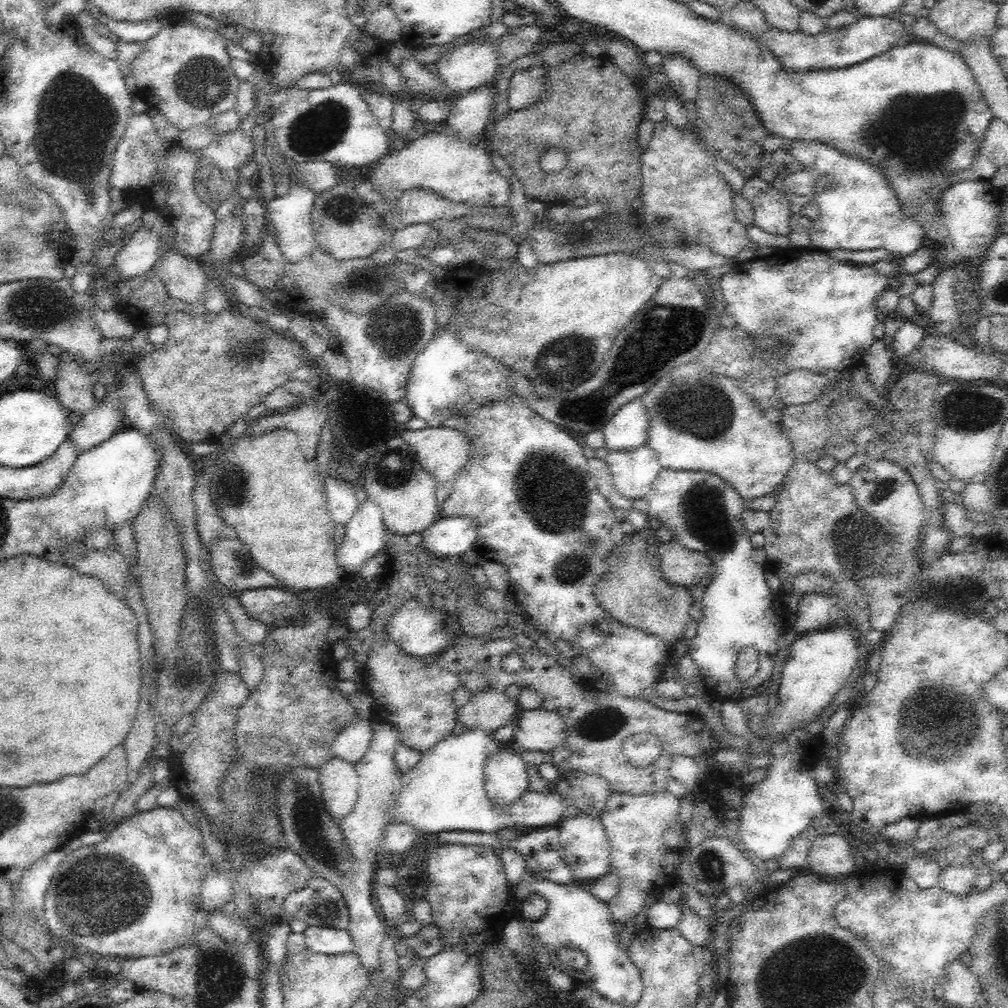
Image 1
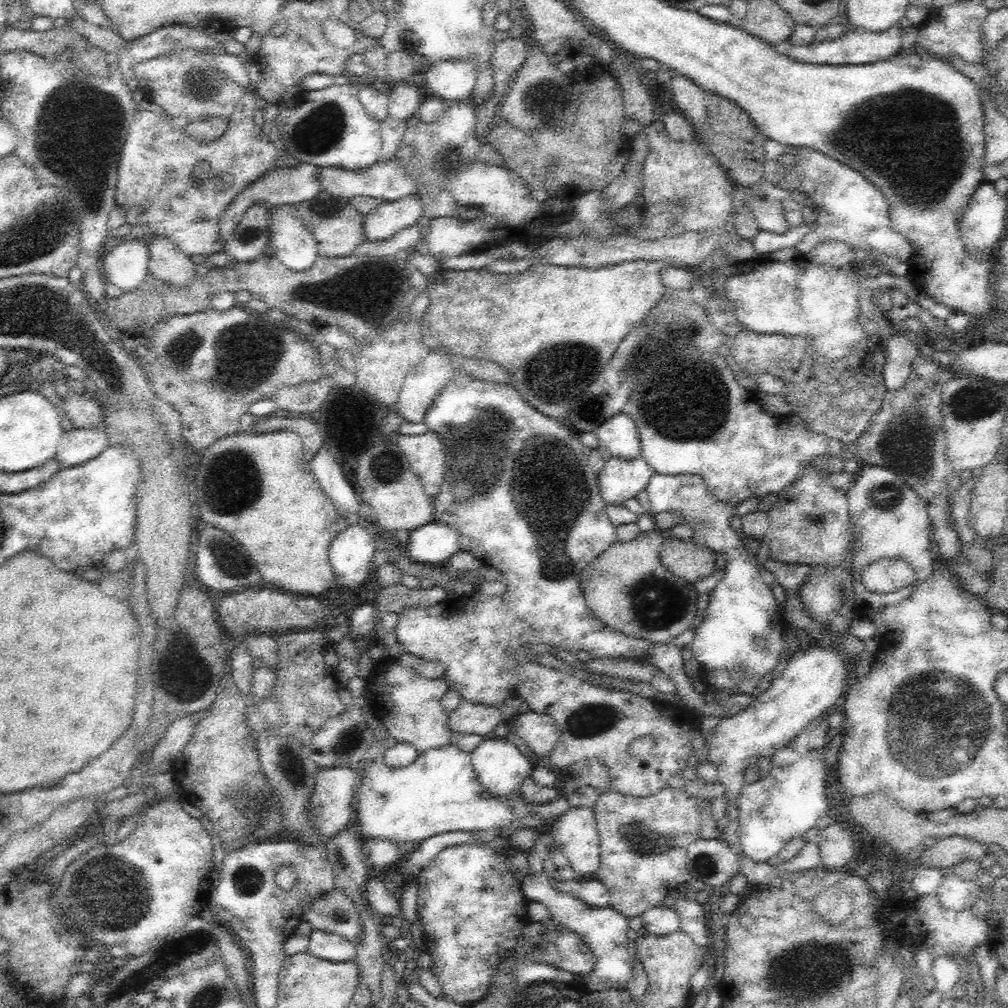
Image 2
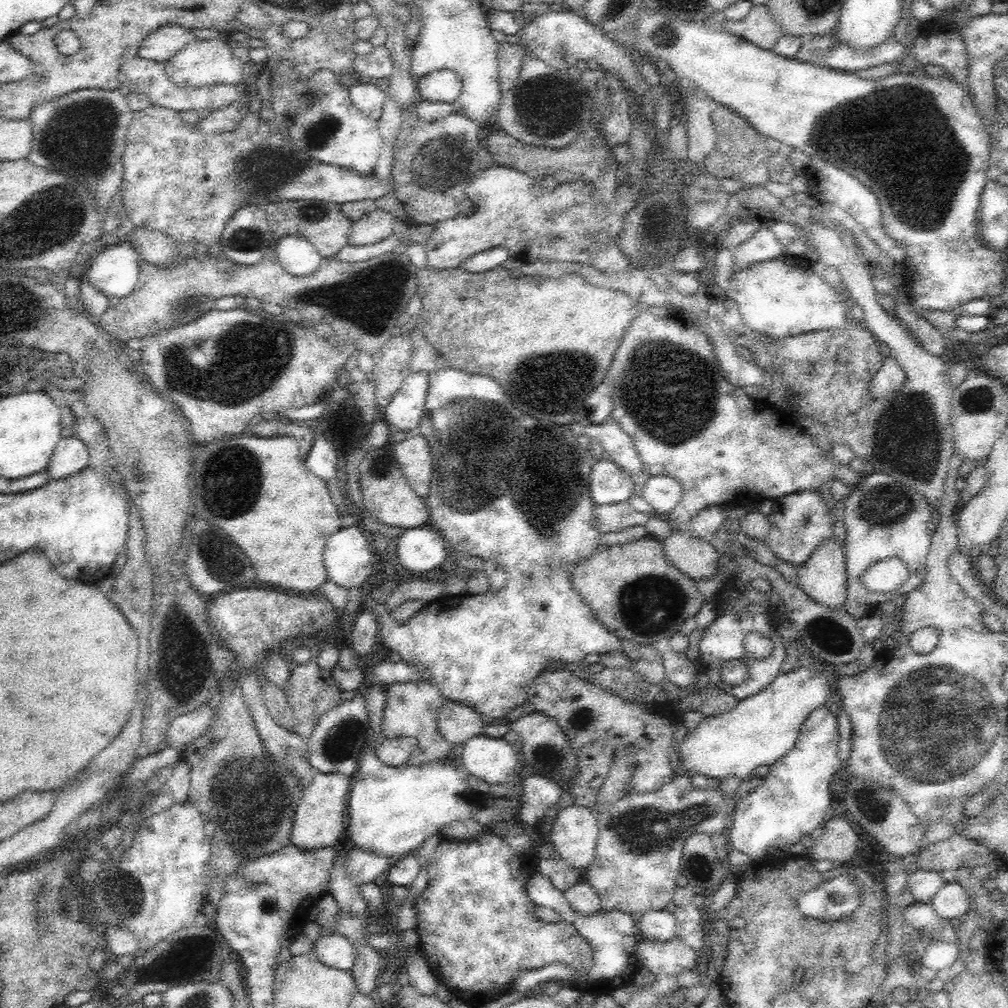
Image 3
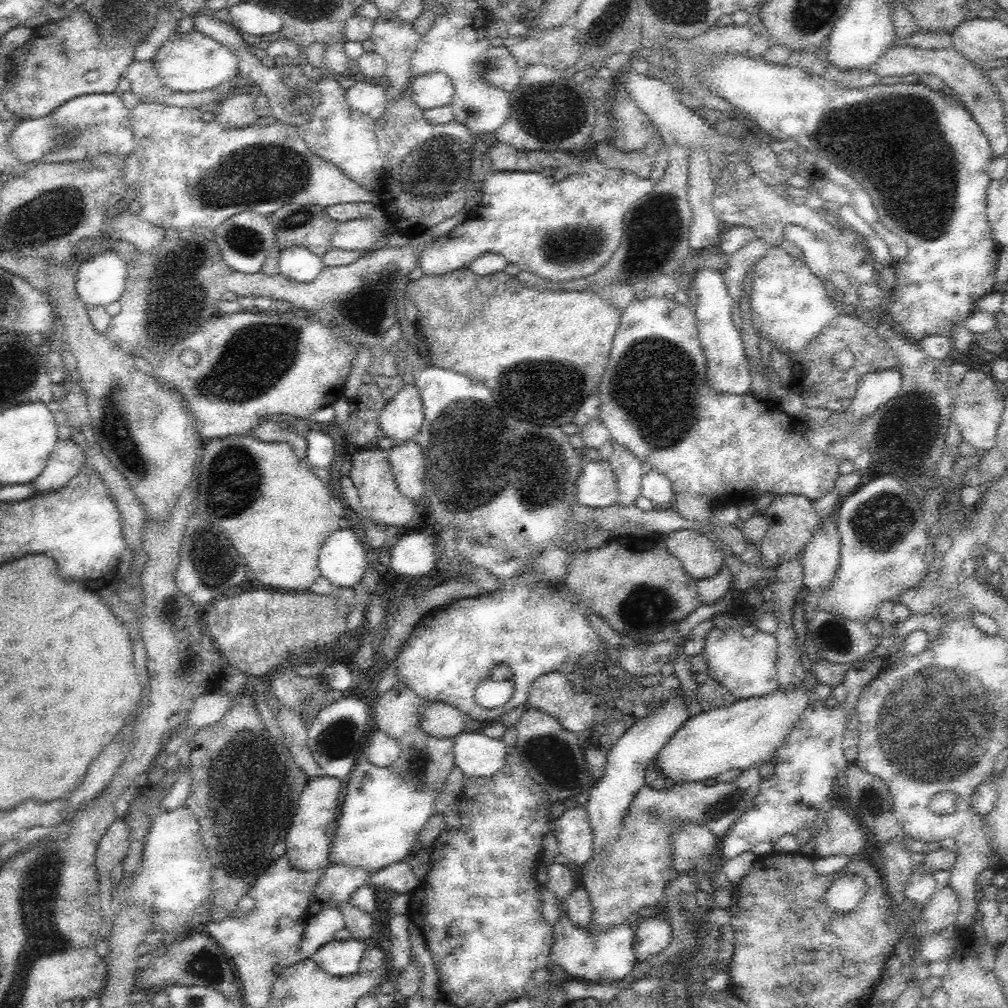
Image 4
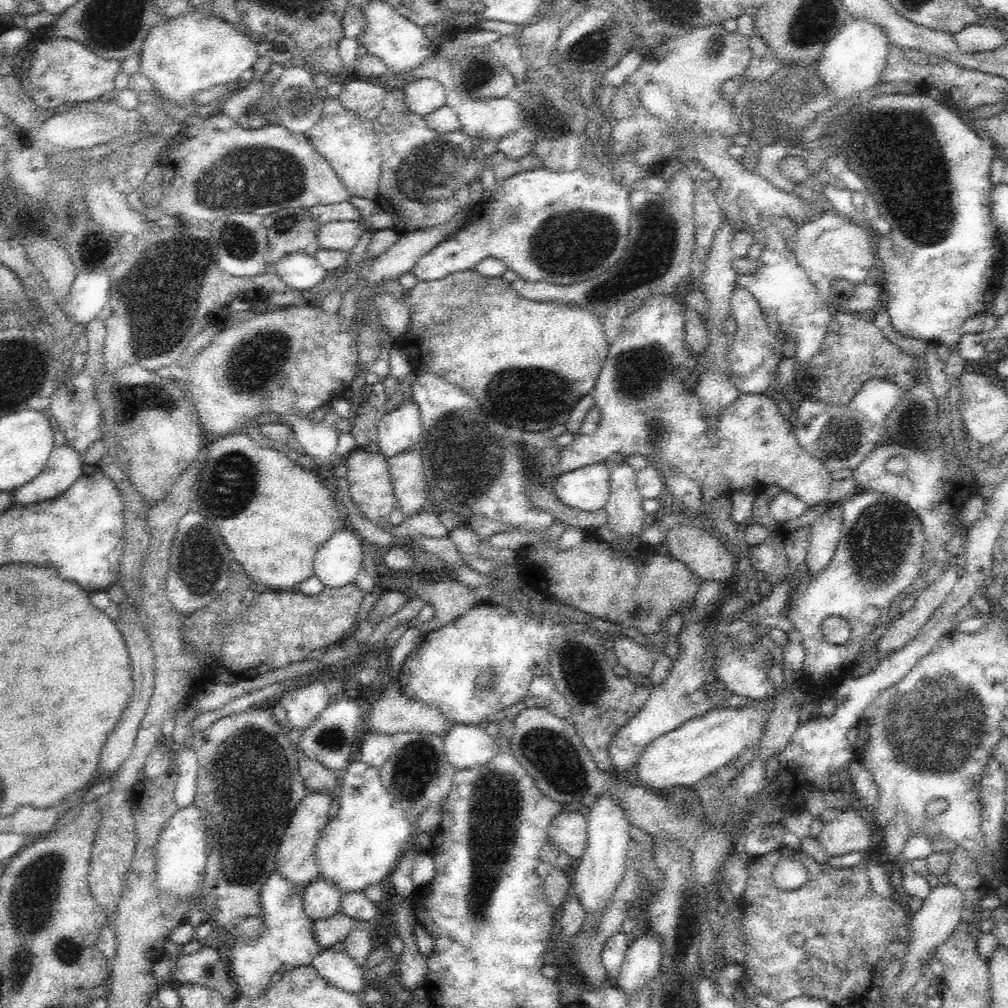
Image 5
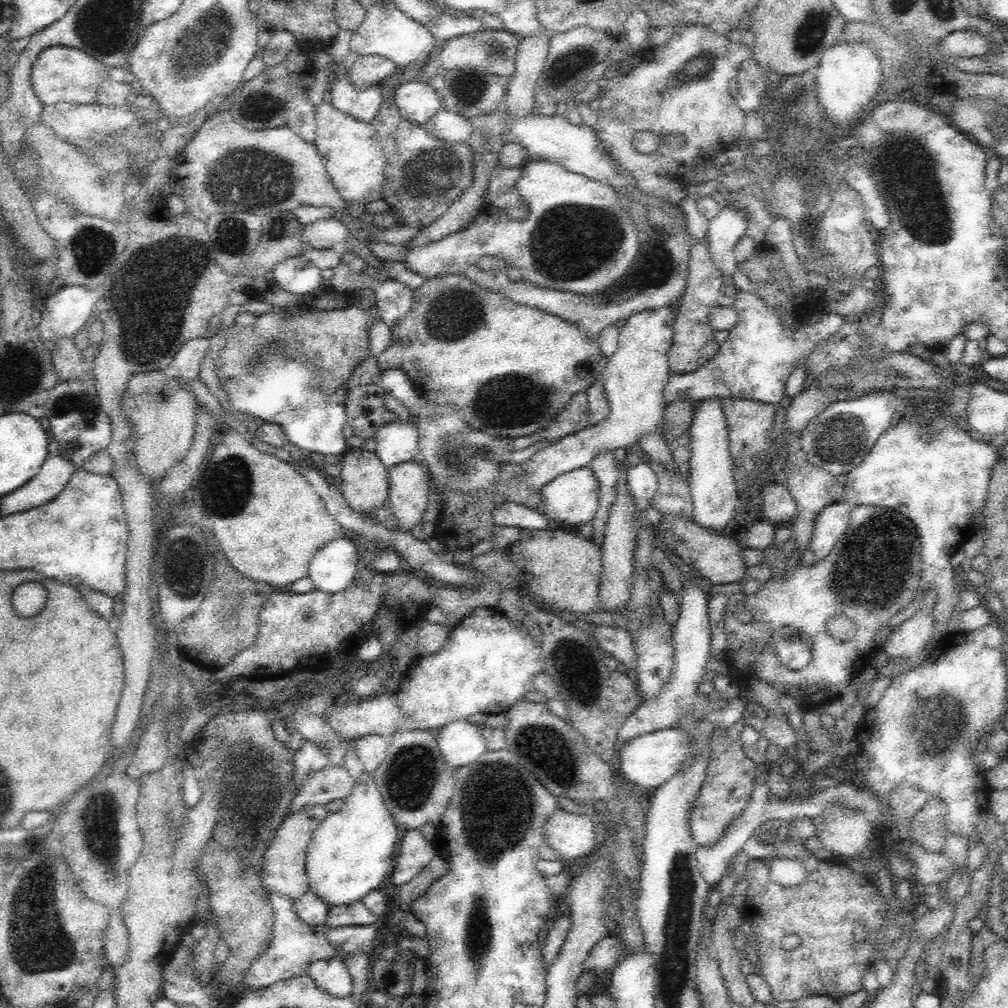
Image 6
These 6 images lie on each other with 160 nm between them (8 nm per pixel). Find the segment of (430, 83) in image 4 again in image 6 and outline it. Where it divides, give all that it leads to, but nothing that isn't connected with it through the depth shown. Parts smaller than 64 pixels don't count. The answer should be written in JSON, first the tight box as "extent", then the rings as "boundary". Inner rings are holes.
{"extent":[393,82,443,124],"boundary":[[[406,82],[395,92],[393,98],[404,120],[412,124],[428,122],[443,108],[441,97],[427,82]]]}

